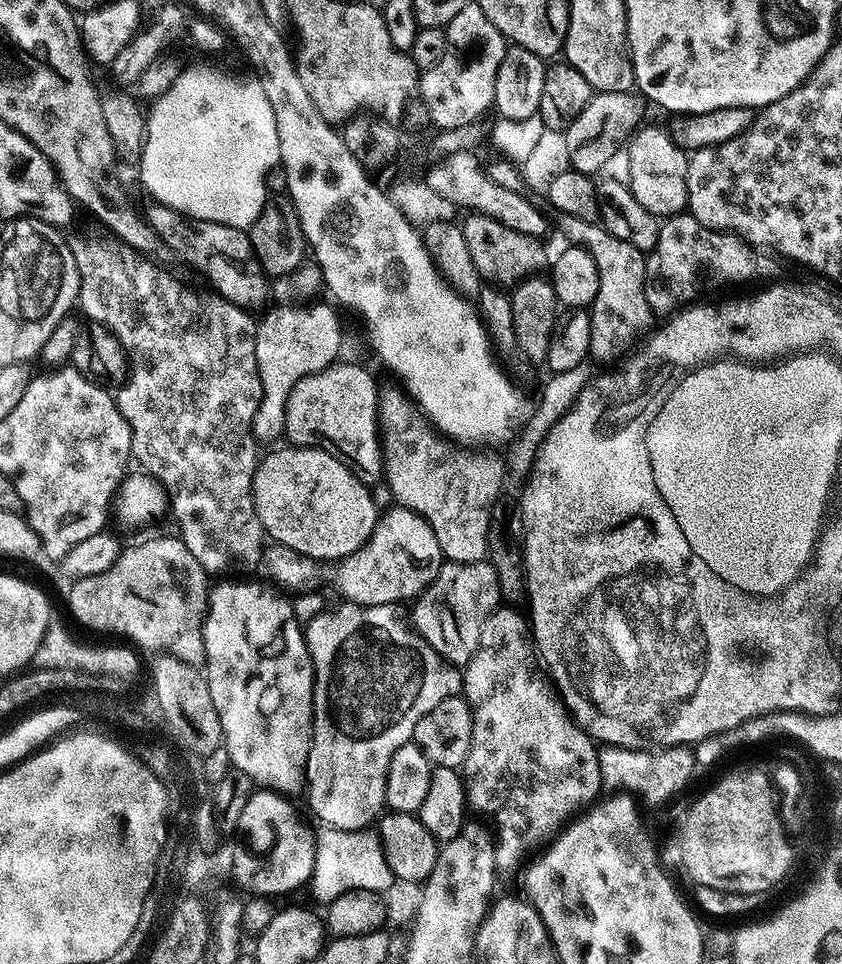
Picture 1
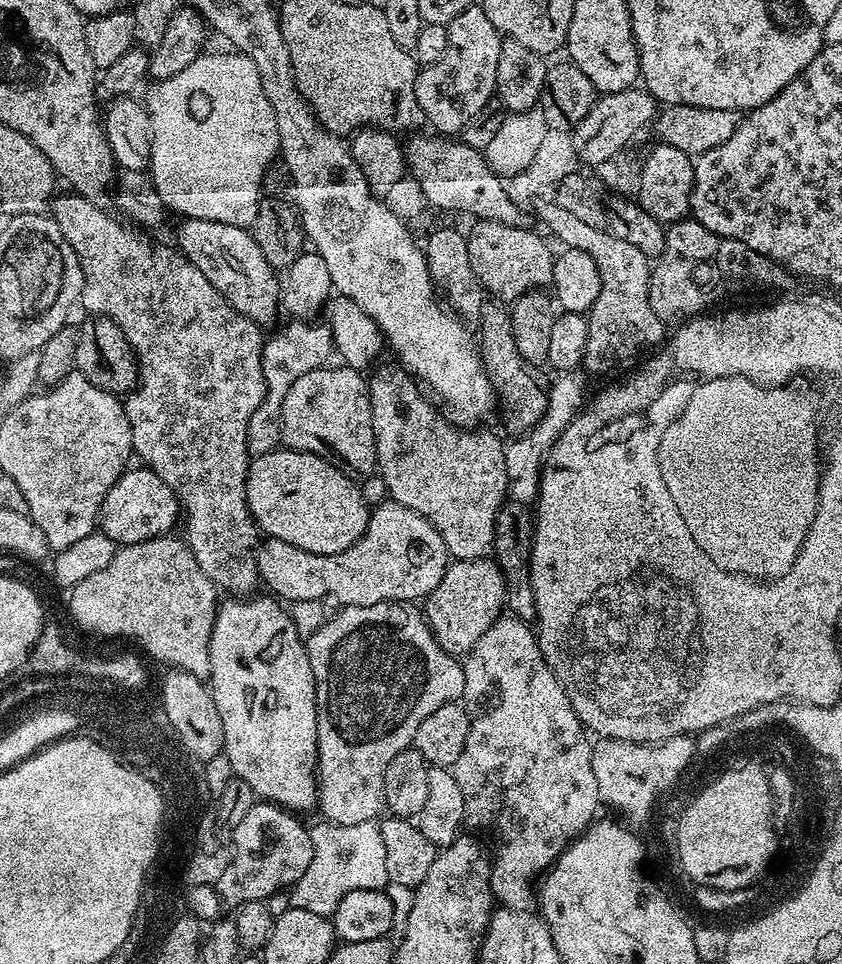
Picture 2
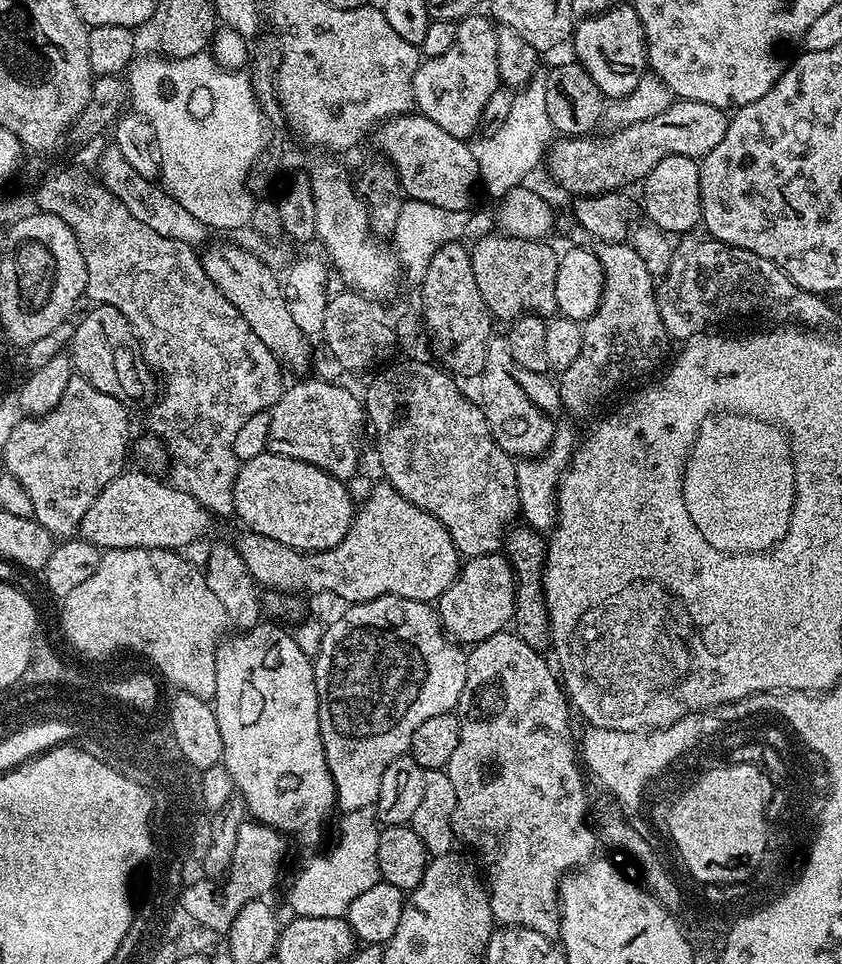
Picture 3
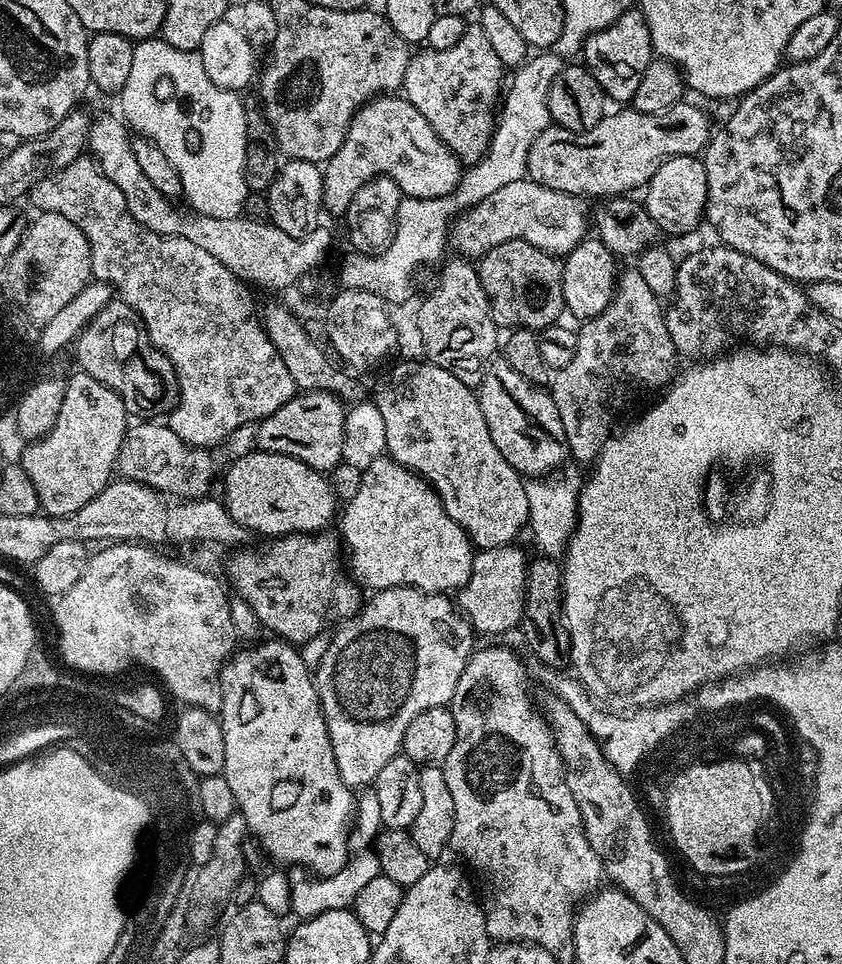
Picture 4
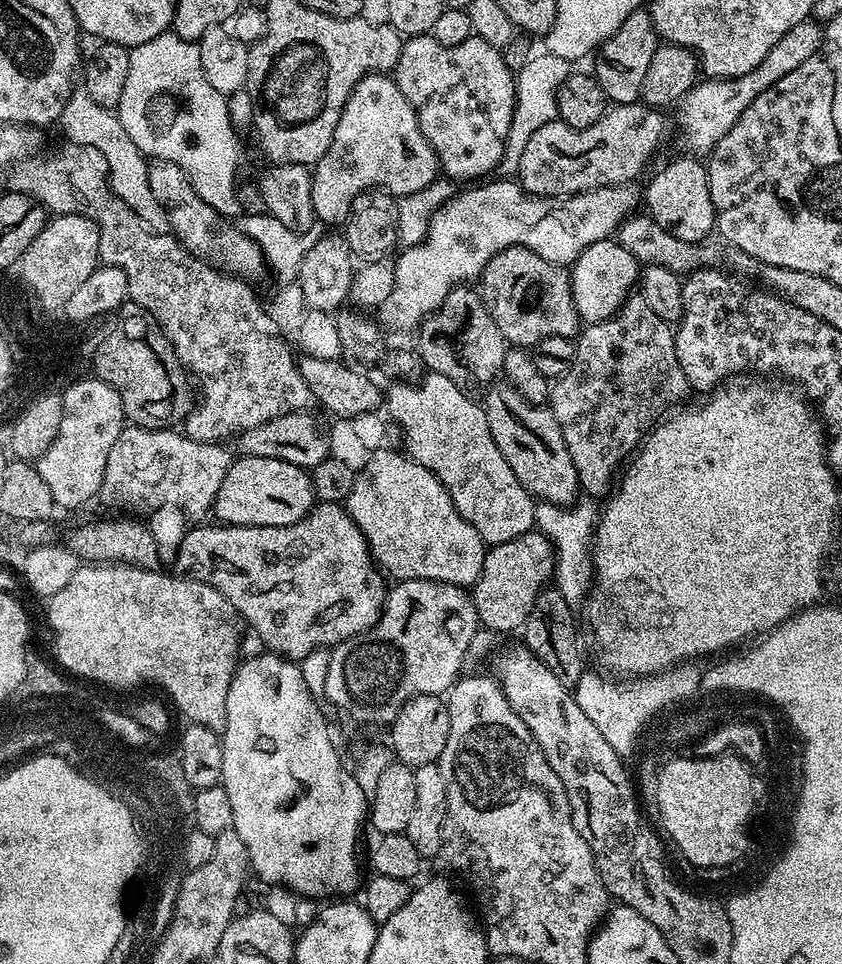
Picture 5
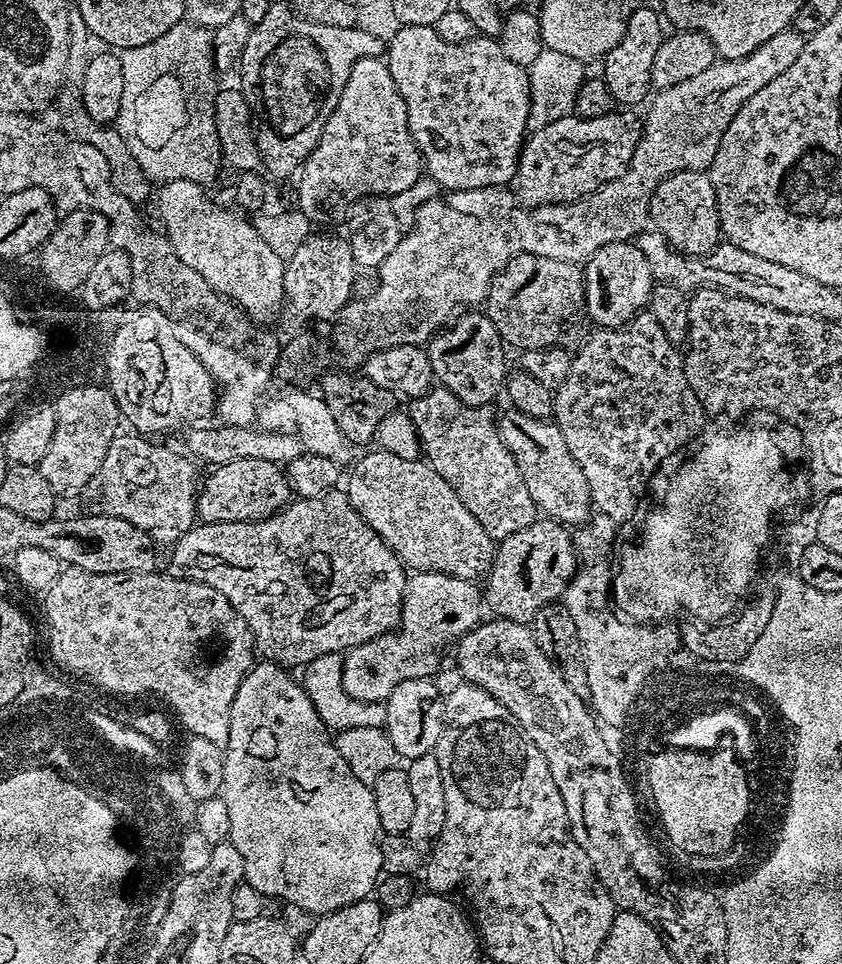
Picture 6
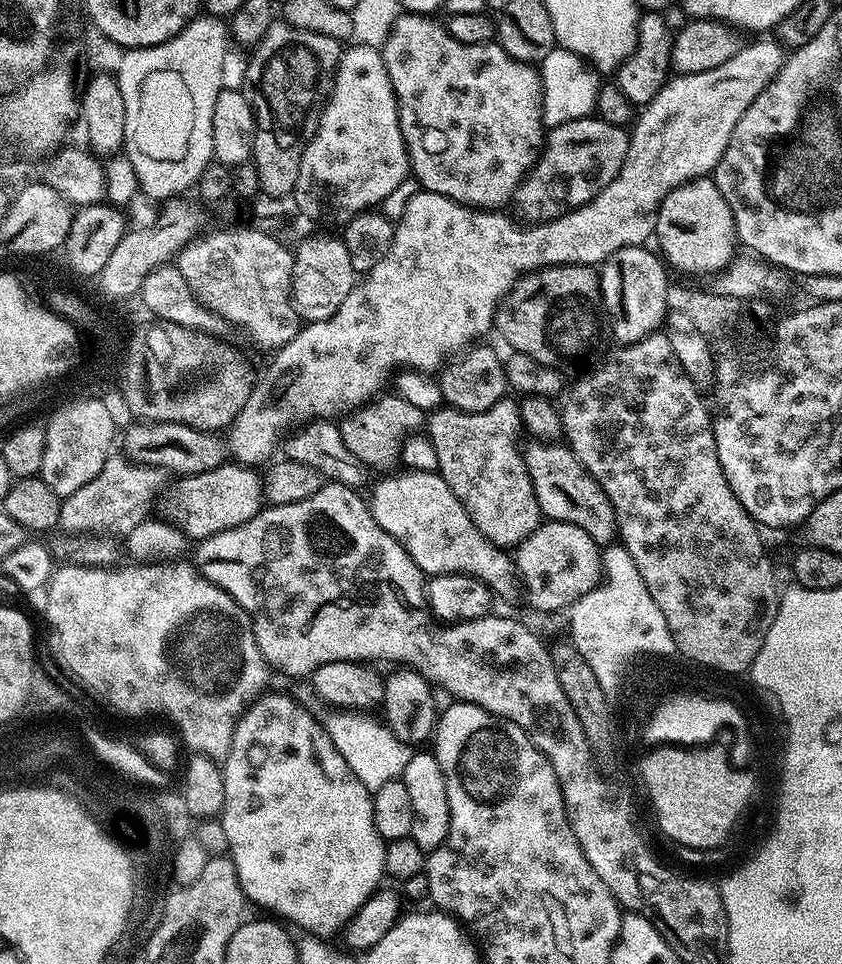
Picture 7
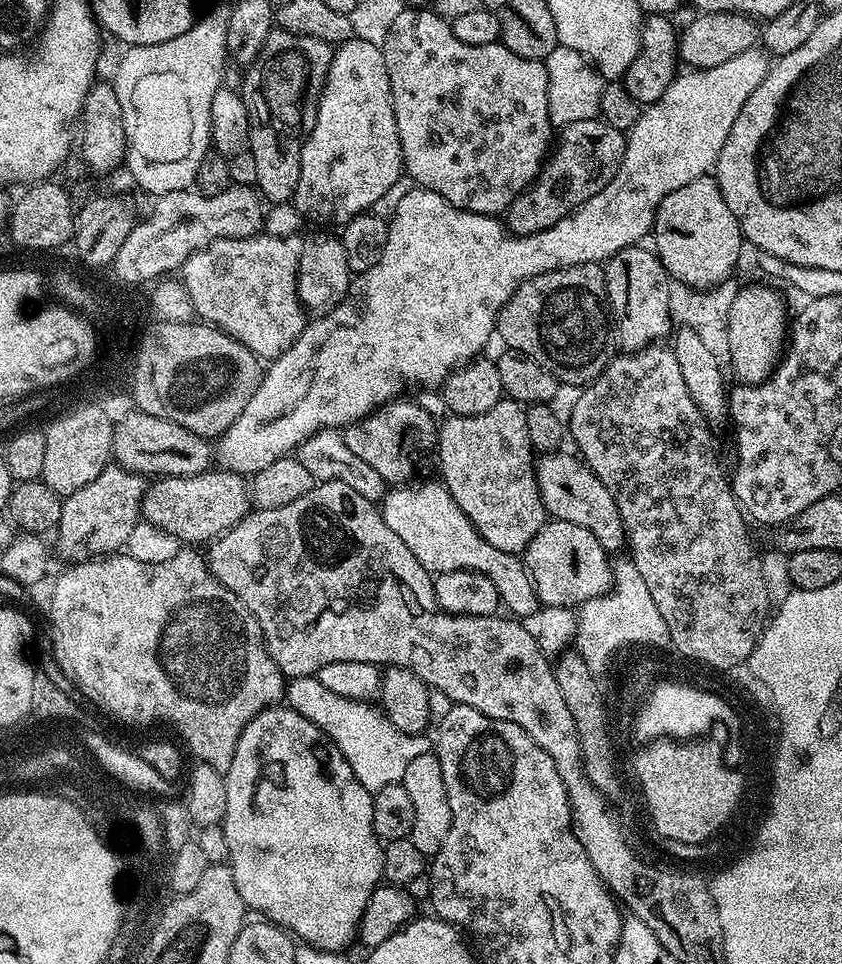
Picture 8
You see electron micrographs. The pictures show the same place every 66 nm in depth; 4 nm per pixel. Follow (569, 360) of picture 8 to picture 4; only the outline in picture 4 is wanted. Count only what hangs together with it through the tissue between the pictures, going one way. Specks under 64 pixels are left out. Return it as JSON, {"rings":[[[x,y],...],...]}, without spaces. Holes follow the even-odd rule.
{"rings":[[[521,240],[502,242],[479,257],[478,271],[488,295],[488,311],[501,329],[539,330],[549,328],[561,319],[565,311],[562,294],[564,265],[557,257],[538,250],[538,246],[530,246],[530,242]]]}

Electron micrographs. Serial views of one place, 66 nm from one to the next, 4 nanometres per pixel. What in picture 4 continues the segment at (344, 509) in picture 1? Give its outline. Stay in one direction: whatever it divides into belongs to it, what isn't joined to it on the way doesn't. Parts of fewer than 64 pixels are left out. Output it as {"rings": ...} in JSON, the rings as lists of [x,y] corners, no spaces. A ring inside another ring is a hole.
{"rings":[[[254,450],[232,460],[223,473],[223,480],[222,503],[230,518],[249,533],[256,535],[257,532],[260,538],[289,536],[295,532],[322,532],[338,516],[338,499],[329,477],[286,454]]]}

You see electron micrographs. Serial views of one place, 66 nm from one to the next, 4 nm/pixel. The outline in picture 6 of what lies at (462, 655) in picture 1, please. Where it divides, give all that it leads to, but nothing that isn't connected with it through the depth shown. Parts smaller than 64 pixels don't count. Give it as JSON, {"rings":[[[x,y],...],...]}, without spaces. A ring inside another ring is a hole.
{"rings":[[[537,518],[526,530],[518,530],[518,534],[510,534],[496,544],[492,571],[486,577],[488,585],[482,588],[487,611],[502,620],[531,625],[538,610],[563,597],[577,567],[573,533],[551,518]]]}

